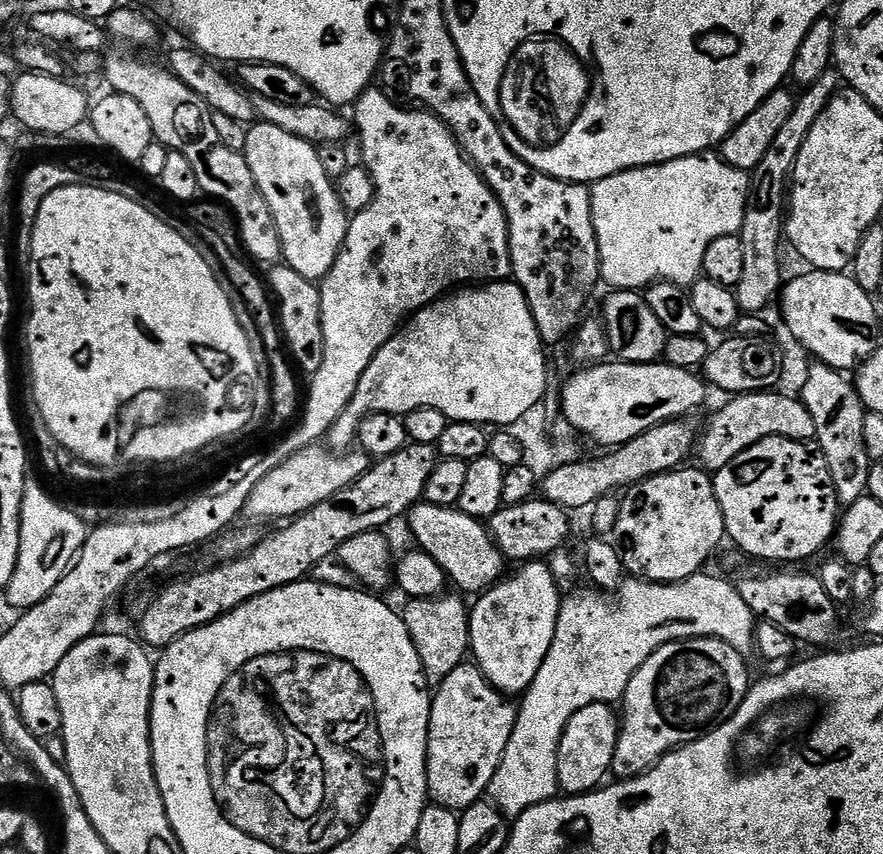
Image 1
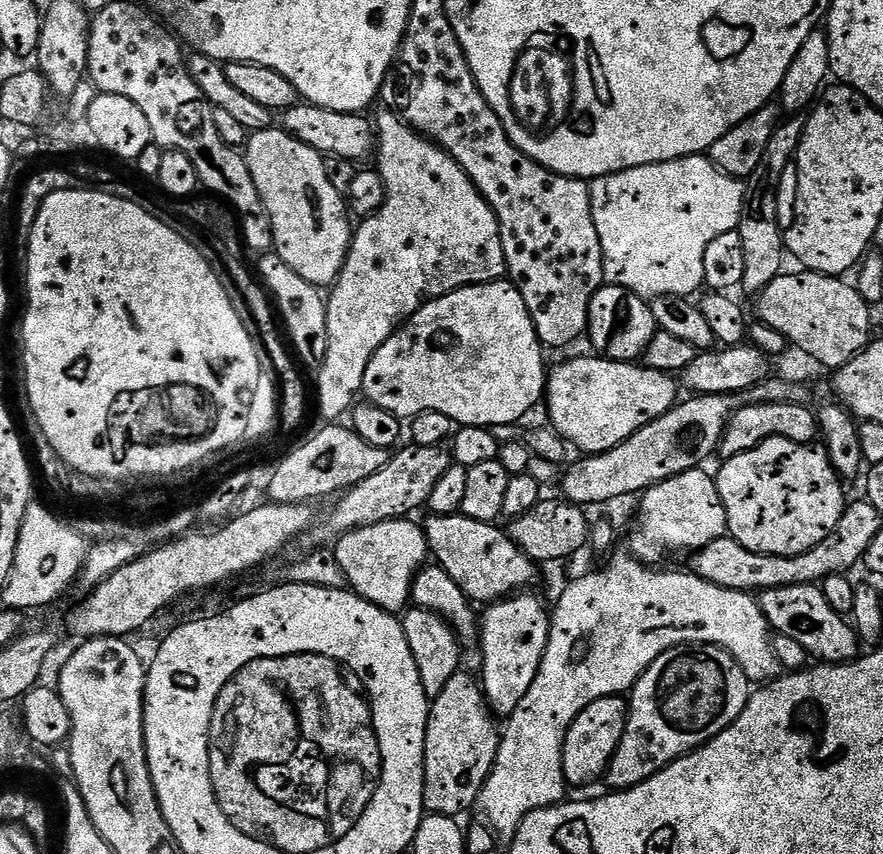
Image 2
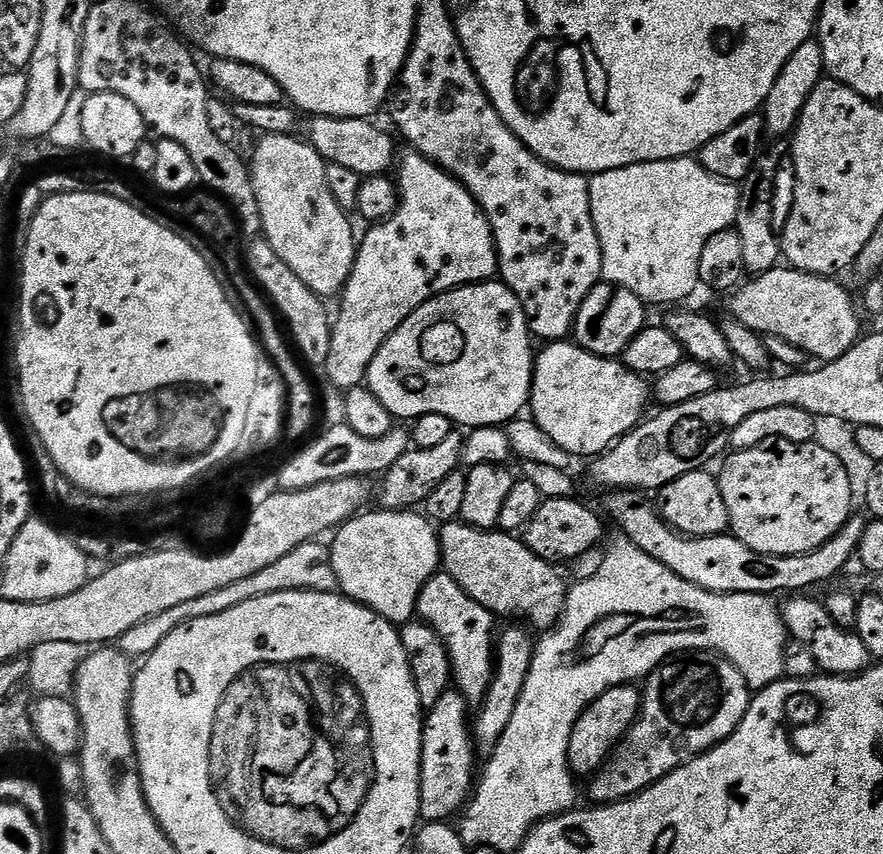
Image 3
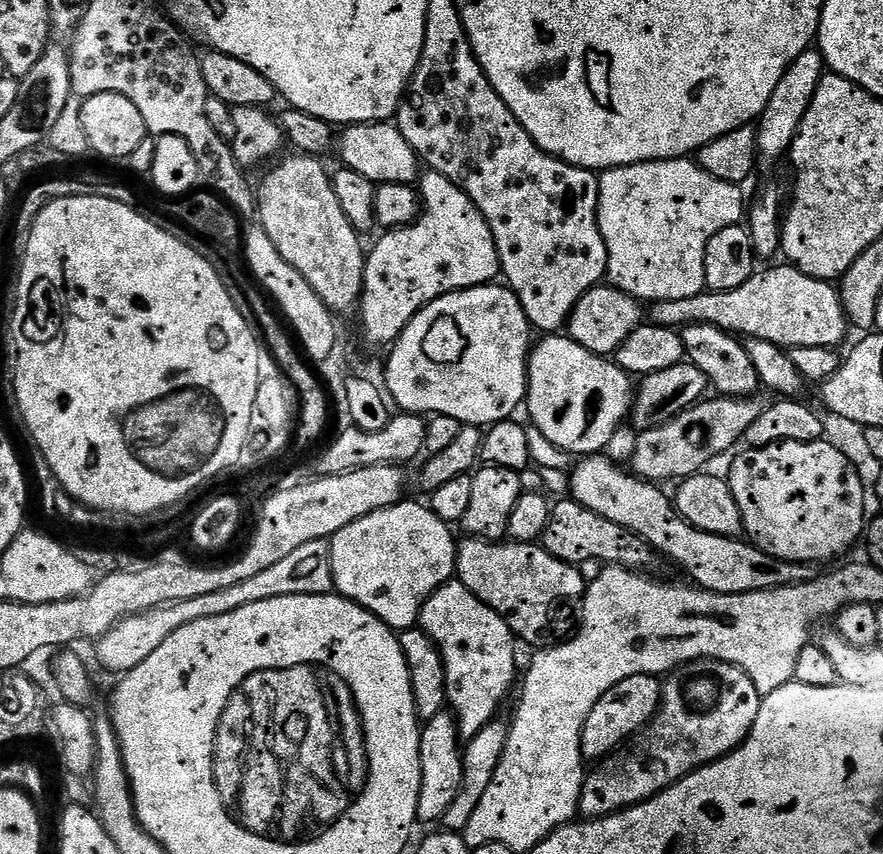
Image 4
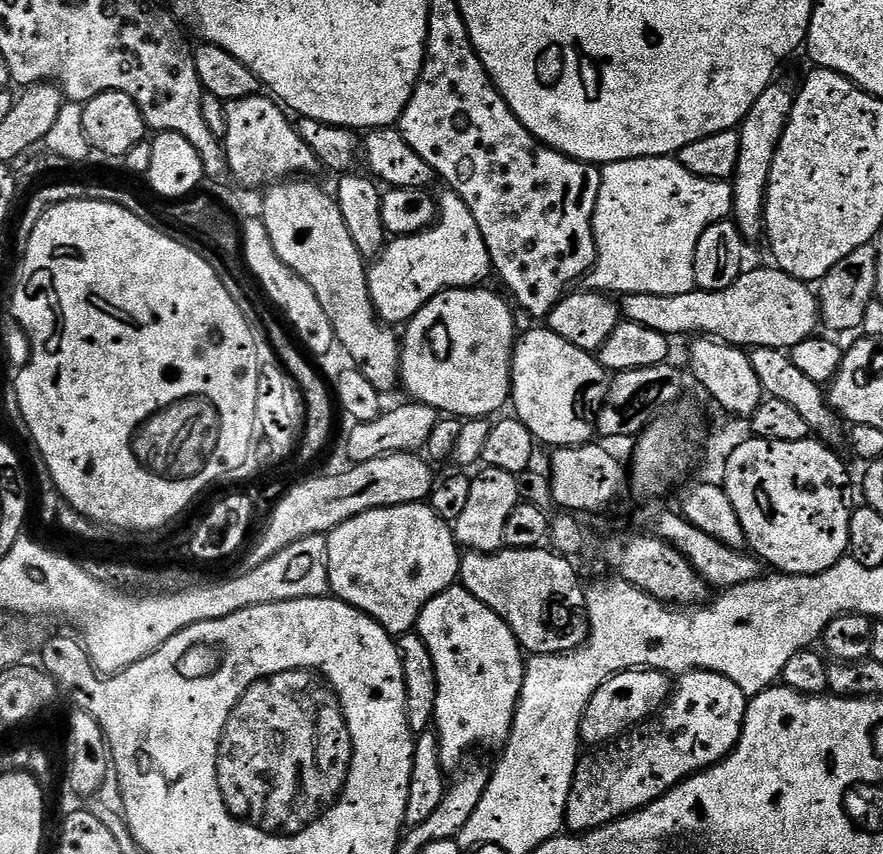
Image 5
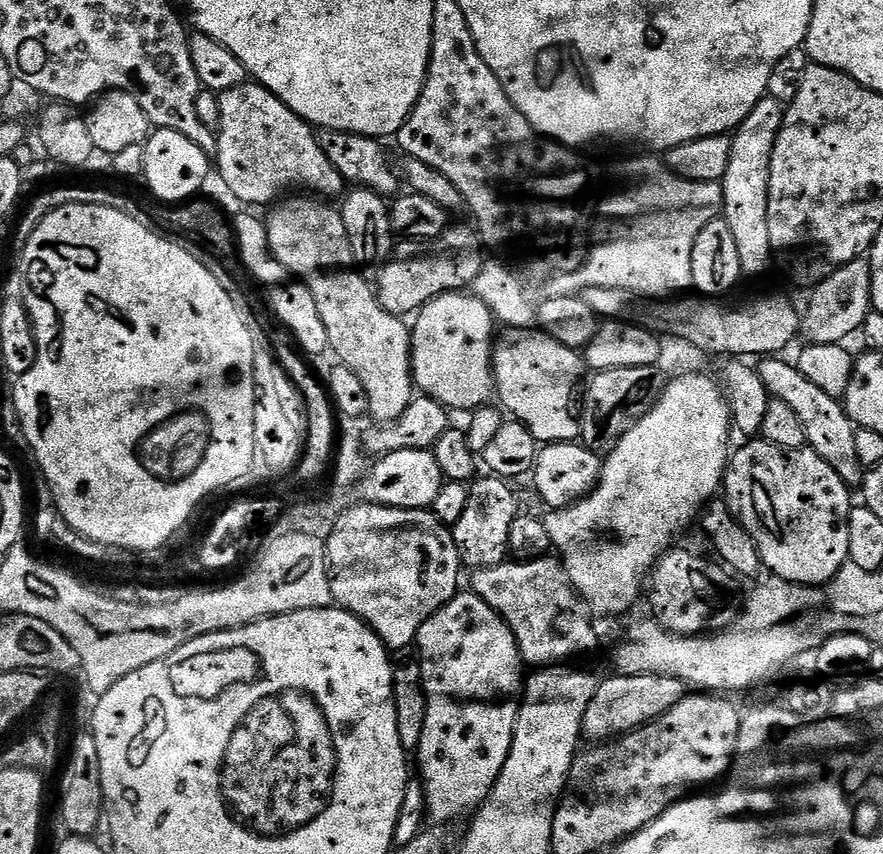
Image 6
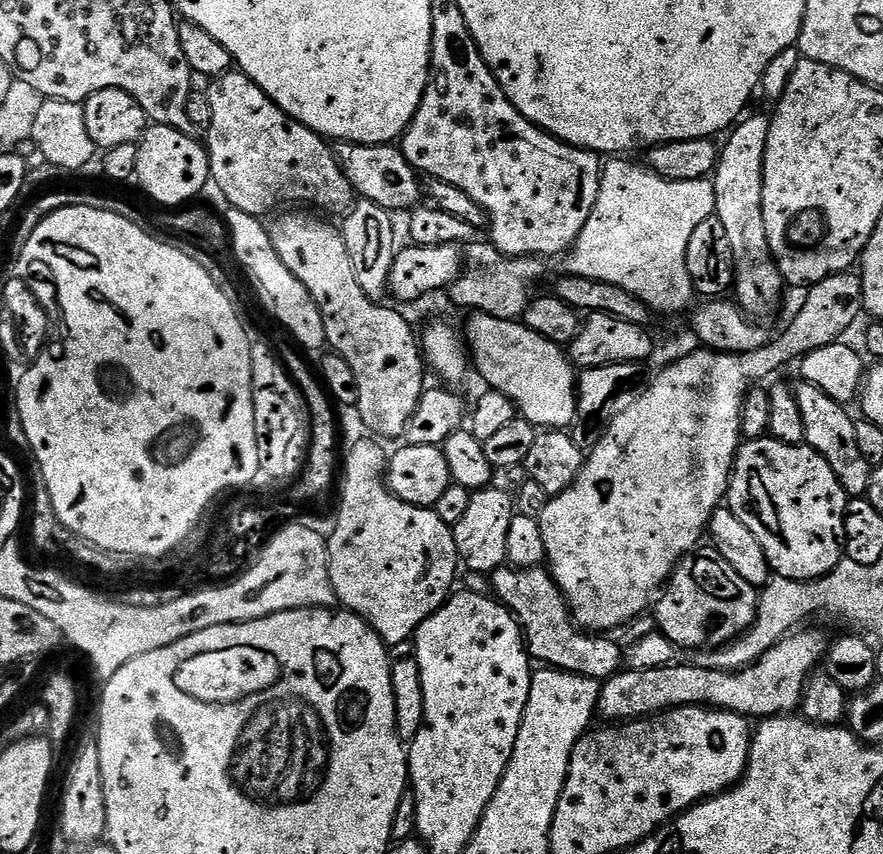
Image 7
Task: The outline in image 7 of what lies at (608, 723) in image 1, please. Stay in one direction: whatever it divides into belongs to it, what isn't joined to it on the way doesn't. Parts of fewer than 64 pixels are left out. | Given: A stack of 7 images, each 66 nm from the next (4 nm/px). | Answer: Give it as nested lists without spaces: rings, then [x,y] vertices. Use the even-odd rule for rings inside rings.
[[[797,631],[789,634],[771,648],[770,651],[757,660],[751,668],[739,670],[721,670],[719,668],[706,668],[692,664],[673,663],[663,668],[641,668],[639,670],[621,670],[615,676],[603,681],[600,689],[599,715],[605,716],[608,722],[627,722],[641,718],[651,718],[670,708],[685,706],[711,706],[716,710],[736,712],[742,717],[767,718],[781,714],[792,714],[801,707],[804,696],[804,687],[813,673],[817,671],[816,663],[823,661],[826,656],[826,640],[820,632]]]

